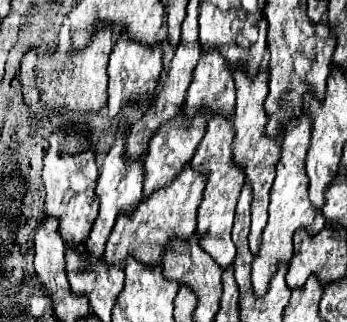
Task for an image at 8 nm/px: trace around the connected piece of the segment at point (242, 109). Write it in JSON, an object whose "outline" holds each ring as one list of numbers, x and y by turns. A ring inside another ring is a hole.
{"outline":[[237,66,233,72,235,86,237,86,237,106,233,114,235,124,235,144,233,154,235,162,239,162,245,168,245,176,251,180,253,186,253,204,251,204,251,234,249,234,249,248,253,254,257,254,261,244,261,234,267,224,267,206,269,206,269,192,275,180,275,166,281,156,281,138,265,138,265,122,269,122,269,116,265,114,265,98,267,98,267,84,269,84,269,72,259,70,257,78,249,78,245,74,245,66]]}

